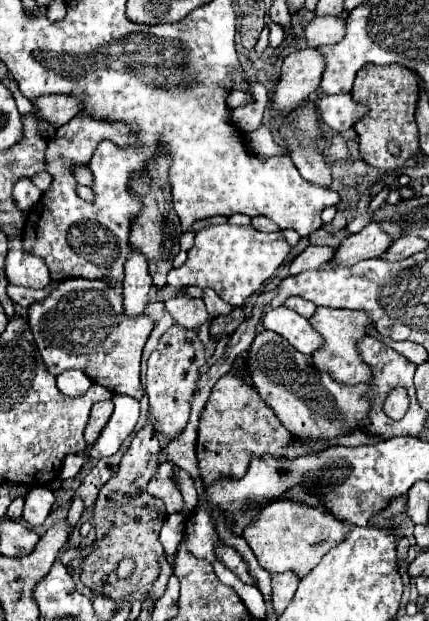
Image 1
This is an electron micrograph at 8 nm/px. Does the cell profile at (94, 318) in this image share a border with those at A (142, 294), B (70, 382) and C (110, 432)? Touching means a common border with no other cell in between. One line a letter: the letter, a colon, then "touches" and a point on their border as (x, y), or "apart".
A: touches (124, 306)
B: touches (77, 369)
C: touches (127, 395)

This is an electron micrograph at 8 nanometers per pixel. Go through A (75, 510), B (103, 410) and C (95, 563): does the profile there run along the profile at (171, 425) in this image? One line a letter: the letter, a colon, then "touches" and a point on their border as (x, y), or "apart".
A: apart
B: apart
C: touches (153, 427)

